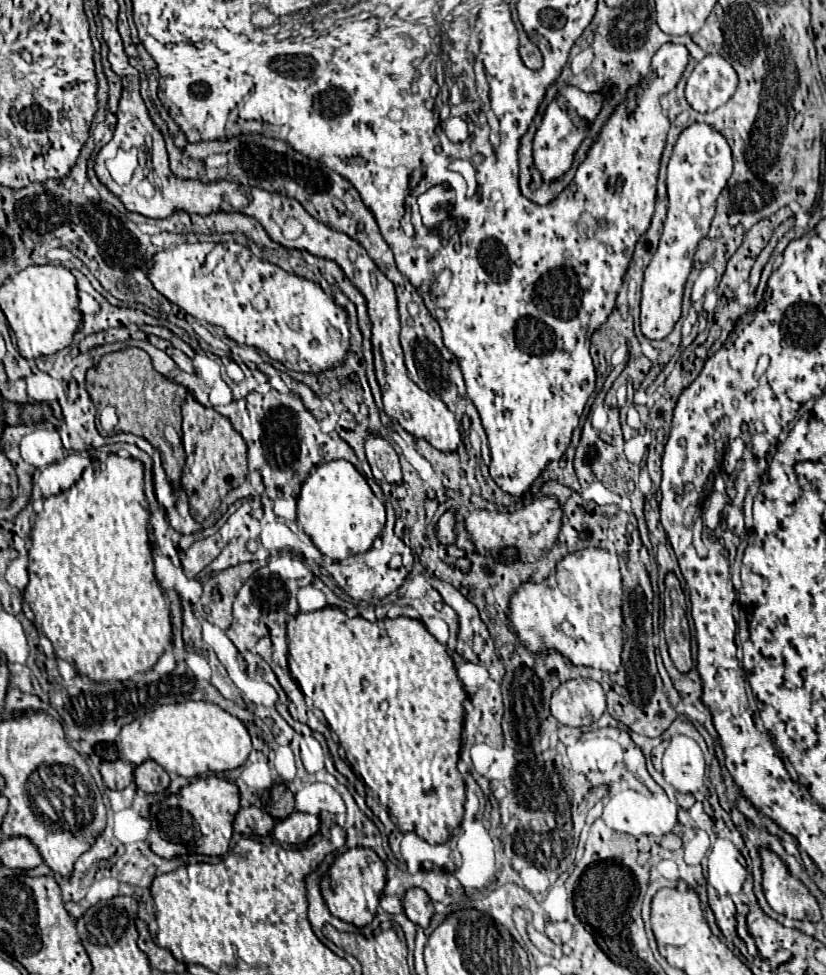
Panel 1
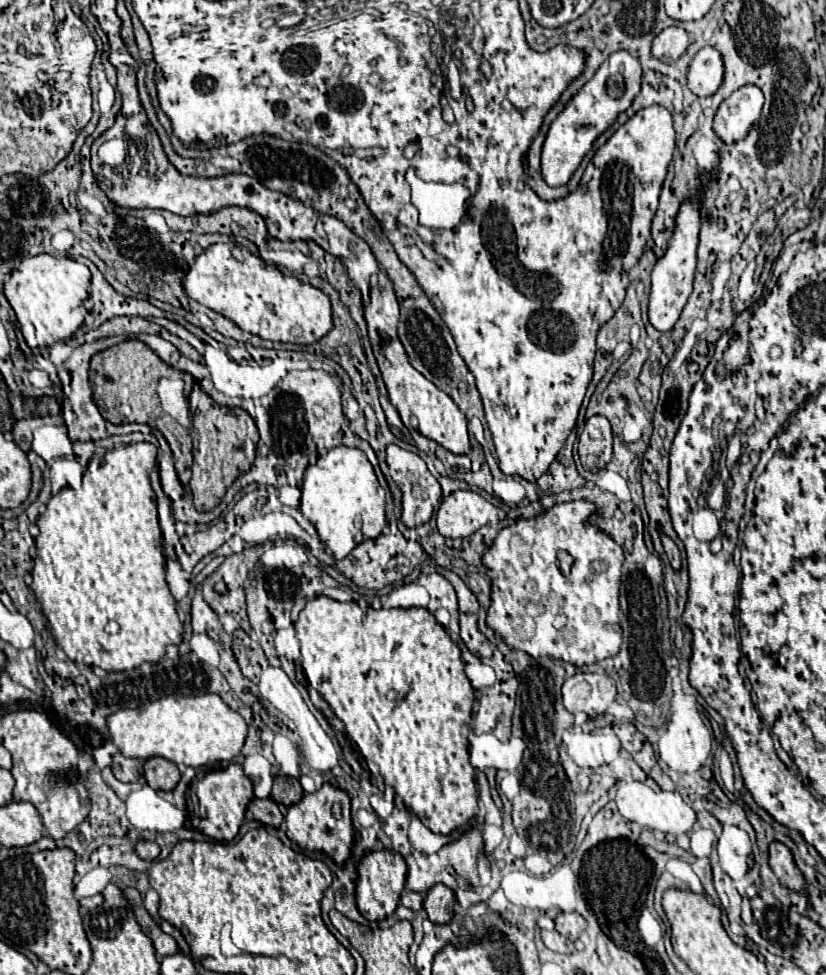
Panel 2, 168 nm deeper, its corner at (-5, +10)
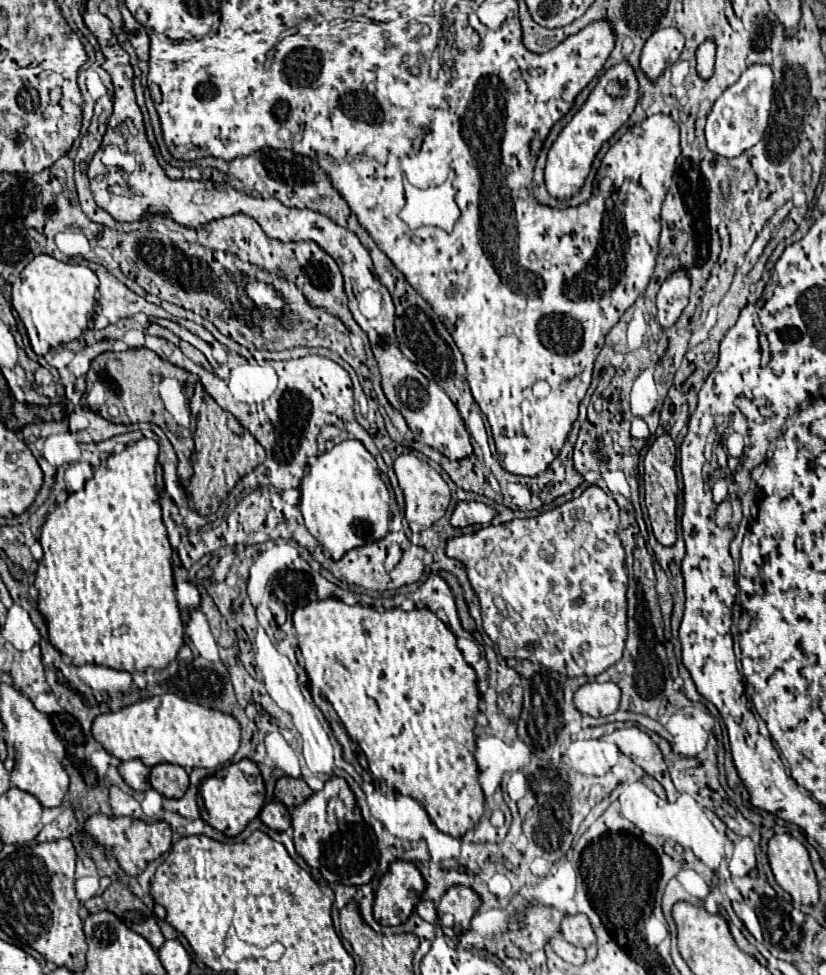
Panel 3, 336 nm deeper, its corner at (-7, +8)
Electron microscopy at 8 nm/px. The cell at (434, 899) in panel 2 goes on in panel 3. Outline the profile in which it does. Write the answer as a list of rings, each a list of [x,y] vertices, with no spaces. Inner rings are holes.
[[[451,886],[445,892],[445,896],[441,898],[441,902],[437,904],[437,916],[439,916],[439,924],[441,924],[443,916],[451,914],[453,924],[451,926],[441,924],[441,930],[447,936],[457,936],[457,934],[467,932],[471,918],[479,906],[481,906],[481,898],[475,890],[471,890],[467,886]]]

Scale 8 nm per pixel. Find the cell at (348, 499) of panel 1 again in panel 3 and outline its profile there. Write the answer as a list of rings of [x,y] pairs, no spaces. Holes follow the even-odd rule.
[[[345,440],[321,454],[301,480],[299,510],[311,536],[339,560],[345,552],[385,538],[389,532],[389,490],[377,472],[367,448],[357,440]]]

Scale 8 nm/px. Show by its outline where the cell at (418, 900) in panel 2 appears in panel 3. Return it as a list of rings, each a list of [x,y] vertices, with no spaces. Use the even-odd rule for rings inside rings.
[[[429,900],[419,902],[419,906],[417,906],[417,914],[419,914],[423,920],[427,920],[427,922],[437,924],[437,914],[435,914],[435,904],[433,904],[433,902],[429,902]]]

